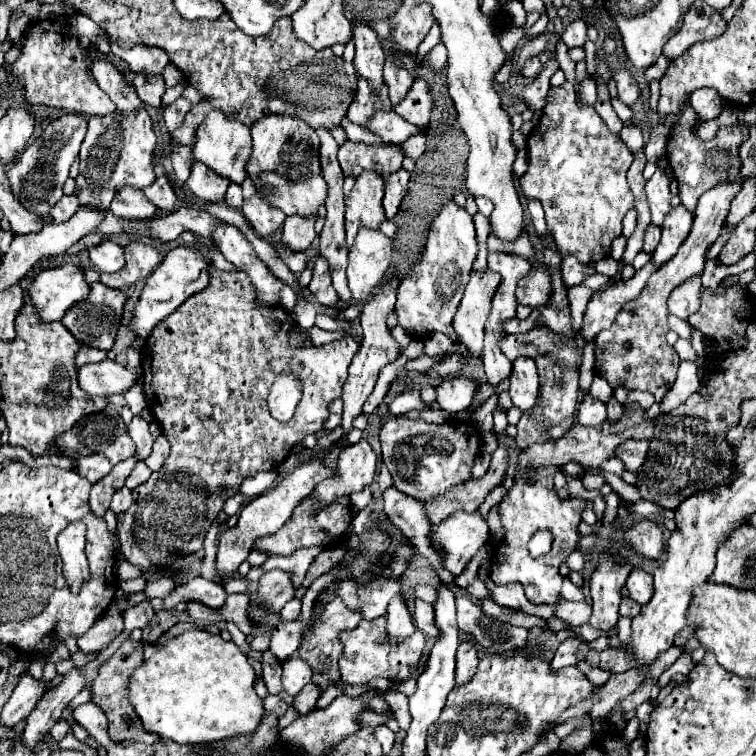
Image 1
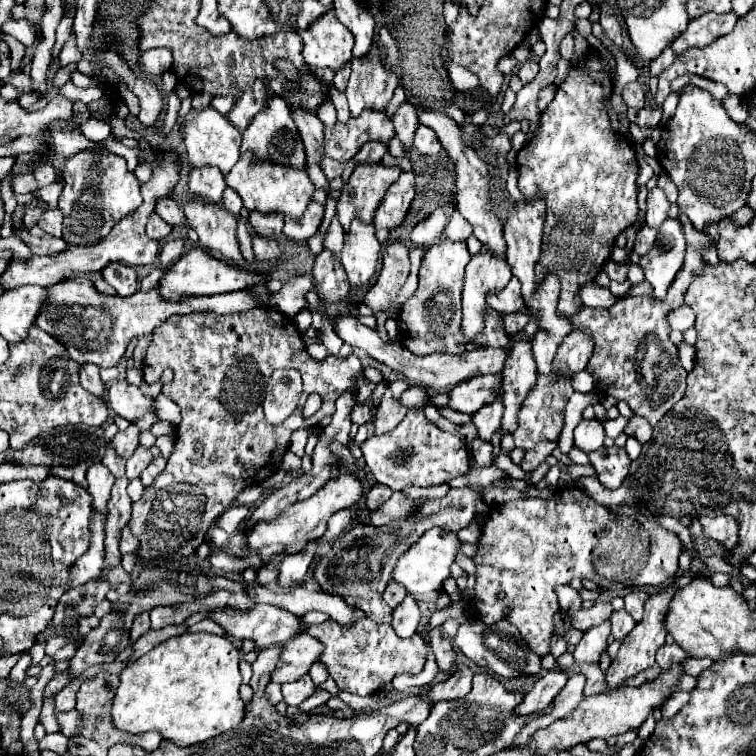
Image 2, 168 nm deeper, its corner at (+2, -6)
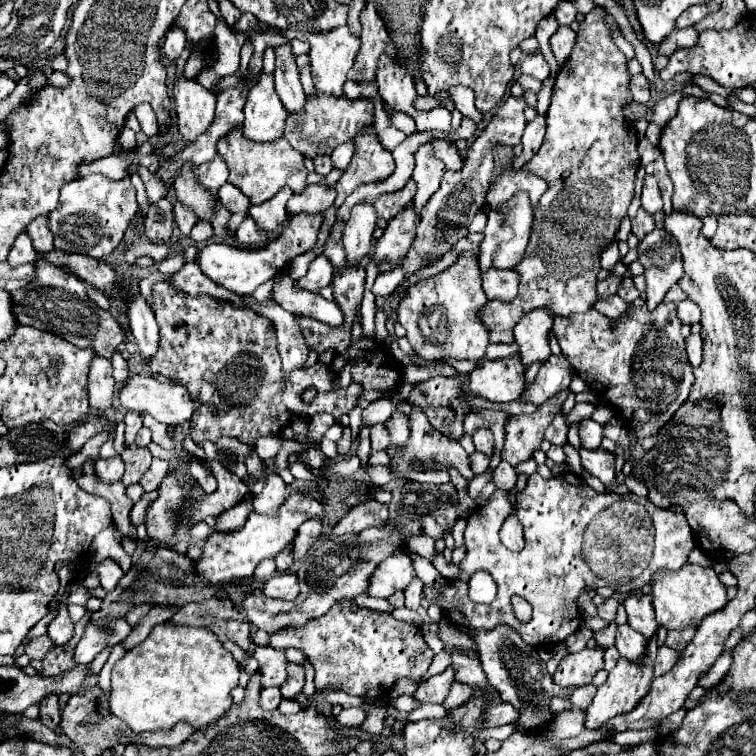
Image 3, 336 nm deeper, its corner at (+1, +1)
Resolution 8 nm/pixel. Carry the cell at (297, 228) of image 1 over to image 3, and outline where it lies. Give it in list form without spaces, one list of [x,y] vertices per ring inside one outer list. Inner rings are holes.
[[[311,184],[305,188],[303,194],[291,196],[287,202],[289,216],[299,212],[325,212],[335,200],[335,188],[329,184]]]

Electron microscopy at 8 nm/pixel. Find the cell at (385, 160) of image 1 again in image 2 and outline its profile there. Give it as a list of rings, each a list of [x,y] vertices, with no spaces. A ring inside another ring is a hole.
[[[324,159],[324,161],[322,161],[322,169],[324,169],[324,175],[326,175],[330,181],[342,175],[342,167],[340,167],[340,163],[334,161],[334,159]]]

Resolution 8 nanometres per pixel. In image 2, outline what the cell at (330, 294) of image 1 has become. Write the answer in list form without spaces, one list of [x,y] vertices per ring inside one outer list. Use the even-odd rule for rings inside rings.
[[[326,249],[320,255],[316,255],[312,279],[314,279],[314,289],[316,289],[318,297],[326,303],[338,303],[338,301],[346,299],[350,293],[344,267]]]

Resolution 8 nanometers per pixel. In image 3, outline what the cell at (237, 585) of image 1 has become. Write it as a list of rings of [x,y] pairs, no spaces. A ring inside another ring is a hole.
[[[281,572],[275,574],[271,580],[263,584],[263,594],[269,598],[281,598],[281,600],[292,601],[299,594],[299,580],[293,572]]]

